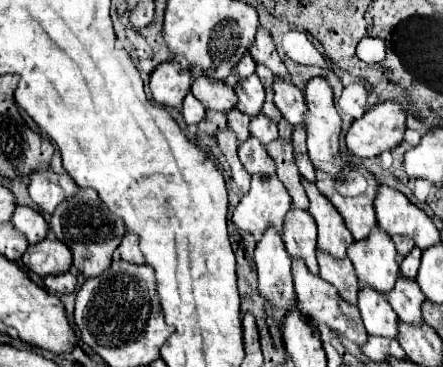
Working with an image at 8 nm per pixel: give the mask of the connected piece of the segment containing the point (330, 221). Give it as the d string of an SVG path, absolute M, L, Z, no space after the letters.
M304 180L304 190L310 200L310 214L318 224L318 250L326 252L334 258L346 258L346 250L350 248L350 244L354 244L354 238L350 236L350 230L346 228L344 220L336 214L336 208L326 200L326 196L322 196L318 192L318 188L314 184L306 184L306 180Z

